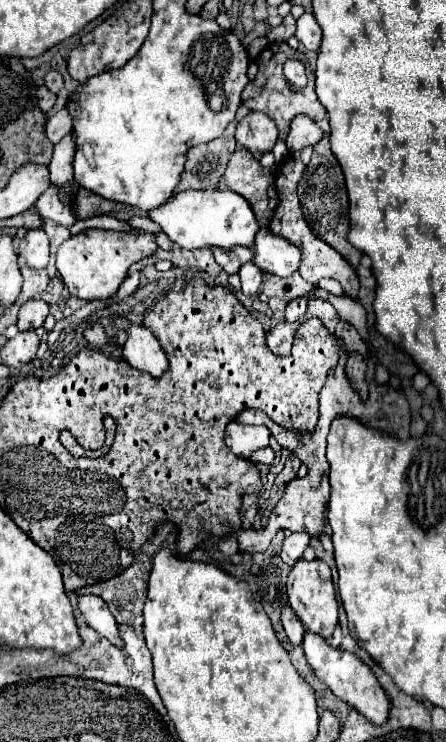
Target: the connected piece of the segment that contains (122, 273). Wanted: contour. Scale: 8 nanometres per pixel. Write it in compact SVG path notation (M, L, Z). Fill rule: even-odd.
M90 228L60 244L56 268L72 296L86 302L108 302L124 282L130 264L142 260L142 256L154 254L156 248L156 240L148 232L128 234Z

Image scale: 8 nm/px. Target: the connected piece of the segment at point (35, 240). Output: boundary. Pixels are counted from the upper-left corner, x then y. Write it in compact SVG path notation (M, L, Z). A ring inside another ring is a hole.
M30 230L26 232L26 236L20 242L20 250L18 254L26 260L26 264L30 268L46 268L48 258L50 258L50 250L48 250L48 236L44 230Z

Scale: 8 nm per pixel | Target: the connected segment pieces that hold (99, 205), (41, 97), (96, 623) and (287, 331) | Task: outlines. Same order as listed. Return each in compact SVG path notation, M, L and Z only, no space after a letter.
M78 188L76 196L74 196L74 204L76 204L76 218L78 220L86 220L98 214L110 214L110 212L128 212L134 210L128 204L120 204L120 202L112 202L106 200L94 192L88 192L84 188Z
M40 86L38 88L38 106L42 112L48 112L56 102L56 94L50 92L46 86Z
M80 596L78 608L82 616L86 618L88 626L94 628L100 636L108 638L112 644L120 648L120 634L118 634L118 622L114 620L112 612L108 610L108 604L98 596Z
M280 322L278 326L274 326L272 330L268 330L266 338L268 338L268 348L272 352L278 352L278 354L286 354L292 346L292 340L294 340L294 332L296 328L300 326L302 322L296 322L296 324L286 324L286 322Z

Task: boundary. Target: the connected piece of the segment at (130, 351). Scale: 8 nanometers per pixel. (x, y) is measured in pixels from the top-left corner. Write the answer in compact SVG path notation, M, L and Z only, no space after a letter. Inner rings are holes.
M114 316L114 328L124 328L128 333L128 340L124 344L124 360L134 368L150 372L152 376L162 376L168 368L168 360L152 336L152 332L144 326L136 326L130 322L120 321L120 316Z

